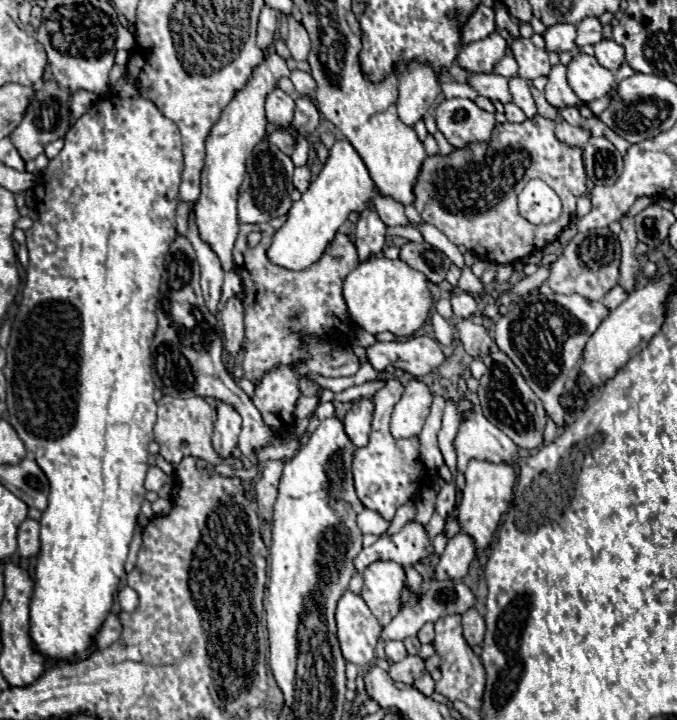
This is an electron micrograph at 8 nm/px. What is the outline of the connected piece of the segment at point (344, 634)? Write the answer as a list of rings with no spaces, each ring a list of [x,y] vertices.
[[[352,592],[342,594],[336,608],[336,624],[344,660],[356,666],[372,664],[382,626],[372,616],[362,596]]]

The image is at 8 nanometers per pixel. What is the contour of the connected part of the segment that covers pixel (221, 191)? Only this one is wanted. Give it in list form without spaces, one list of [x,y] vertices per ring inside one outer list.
[[[276,52],[266,54],[266,58],[252,70],[246,86],[236,92],[234,100],[224,108],[220,120],[212,126],[208,140],[206,140],[206,162],[202,168],[202,192],[194,206],[196,224],[200,236],[210,248],[218,254],[222,268],[232,270],[232,248],[238,234],[238,212],[236,212],[236,198],[238,188],[242,184],[246,172],[246,156],[250,156],[252,148],[266,136],[266,114],[264,114],[265,99],[276,86],[278,80],[290,76],[286,60],[280,58]]]

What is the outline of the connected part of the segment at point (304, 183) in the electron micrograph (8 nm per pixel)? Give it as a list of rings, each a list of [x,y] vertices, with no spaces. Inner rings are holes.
[[[300,166],[300,168],[294,170],[294,186],[300,192],[306,192],[306,188],[310,186],[310,170],[308,170],[308,166]]]

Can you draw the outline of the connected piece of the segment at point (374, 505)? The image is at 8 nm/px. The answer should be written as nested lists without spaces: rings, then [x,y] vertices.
[[[388,378],[386,386],[374,394],[372,402],[376,410],[373,414],[370,442],[364,448],[356,450],[354,462],[352,462],[354,486],[356,486],[356,494],[360,502],[370,510],[380,512],[386,520],[392,520],[396,514],[396,508],[416,496],[416,490],[426,476],[426,468],[420,462],[420,454],[418,454],[418,438],[396,440],[388,430],[392,408],[398,404],[402,394],[404,394],[404,386],[396,378]]]

